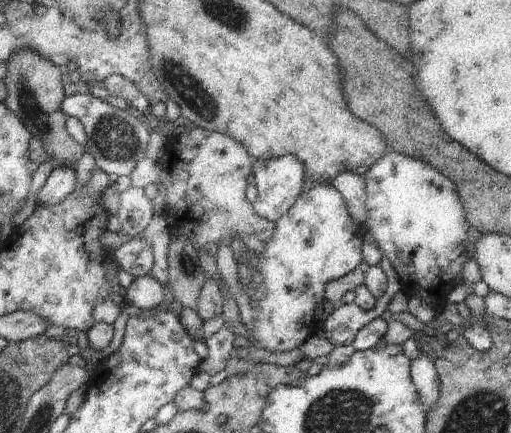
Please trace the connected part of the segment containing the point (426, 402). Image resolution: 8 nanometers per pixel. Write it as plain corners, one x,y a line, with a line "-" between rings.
420,353
416,358
409,361
409,375
419,396
421,409
427,413
435,406
439,395
439,382
433,362

